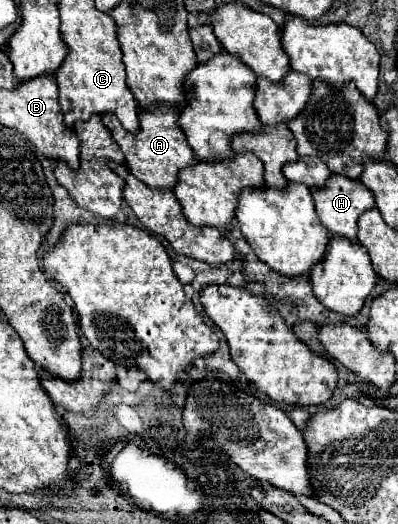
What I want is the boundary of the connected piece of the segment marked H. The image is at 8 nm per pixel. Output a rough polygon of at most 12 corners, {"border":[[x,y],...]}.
{"border":[[340,174],[314,188],[316,214],[334,236],[358,242],[356,222],[376,208],[360,180]]}

